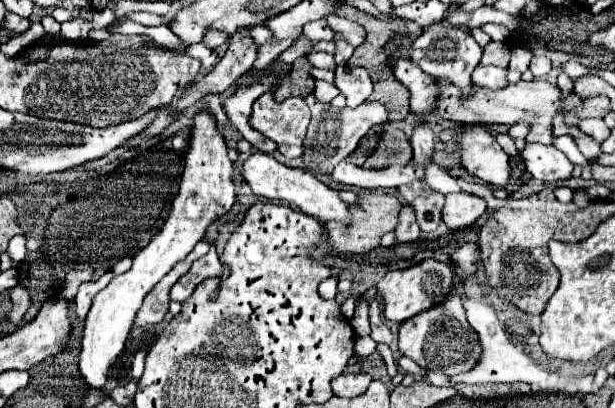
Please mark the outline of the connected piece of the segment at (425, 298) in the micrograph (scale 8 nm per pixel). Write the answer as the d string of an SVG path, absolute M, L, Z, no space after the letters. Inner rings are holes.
M427 258L411 268L405 268L405 270L387 272L385 278L381 282L377 282L377 290L381 292L381 298L383 298L385 318L401 324L403 320L415 316L417 312L423 312L425 308L439 304L445 298L445 294L449 292L451 282L453 282L451 268L435 258Z

